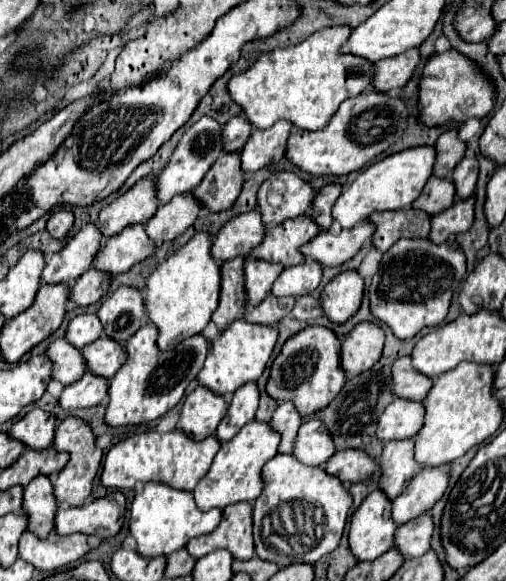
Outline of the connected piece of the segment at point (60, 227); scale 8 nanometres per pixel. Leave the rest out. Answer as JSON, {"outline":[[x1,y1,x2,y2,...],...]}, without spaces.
{"outline":[[57,210,47,220,47,232,53,238,65,238,73,228,73,212,71,210]]}

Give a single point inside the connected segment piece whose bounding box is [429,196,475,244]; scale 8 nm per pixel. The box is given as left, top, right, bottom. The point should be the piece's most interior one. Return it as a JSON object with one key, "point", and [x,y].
{"point":[459,218]}

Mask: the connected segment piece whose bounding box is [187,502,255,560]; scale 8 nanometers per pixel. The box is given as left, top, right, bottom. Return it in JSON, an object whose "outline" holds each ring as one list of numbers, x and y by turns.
{"outline":[[239,502,231,504,223,510,223,522,209,534,189,540,187,550,191,556,201,558,217,548,227,548,235,558,249,560,255,554,253,534,253,518,251,518,253,504]]}

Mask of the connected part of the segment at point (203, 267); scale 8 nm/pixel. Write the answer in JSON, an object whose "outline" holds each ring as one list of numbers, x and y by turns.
{"outline":[[207,230,197,232,183,248,171,254,147,280,147,316,159,328,157,346,173,350,181,340,201,332,219,306,219,266,211,254,213,238]]}

